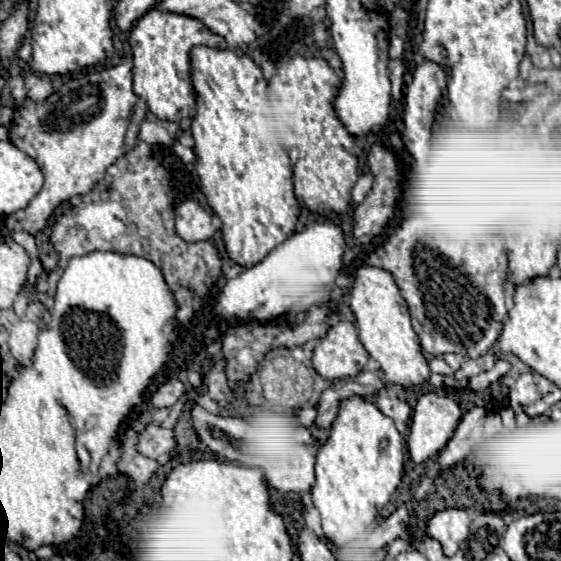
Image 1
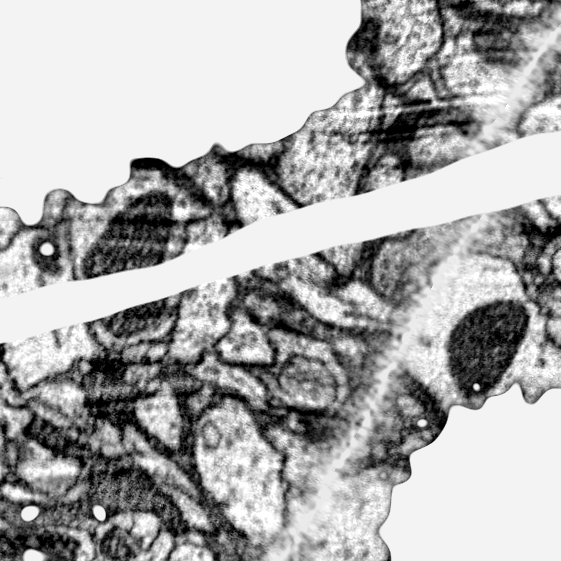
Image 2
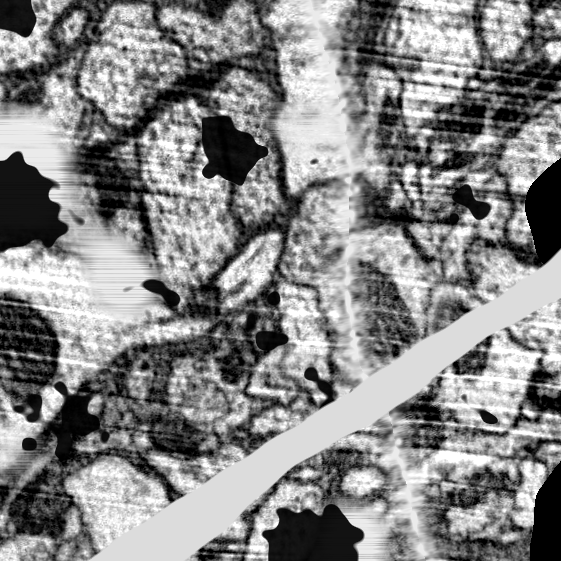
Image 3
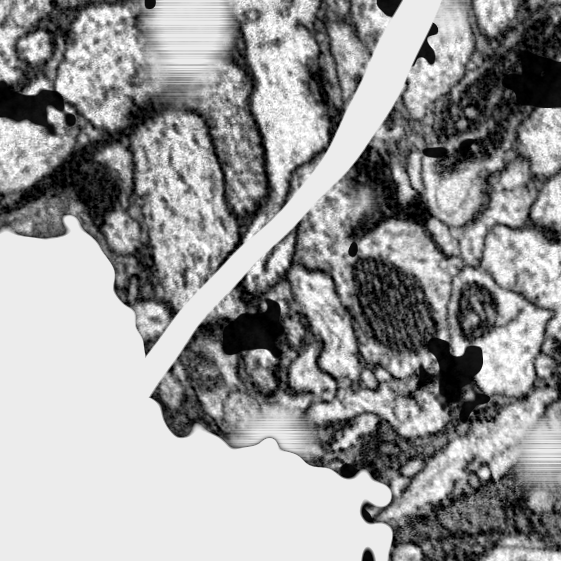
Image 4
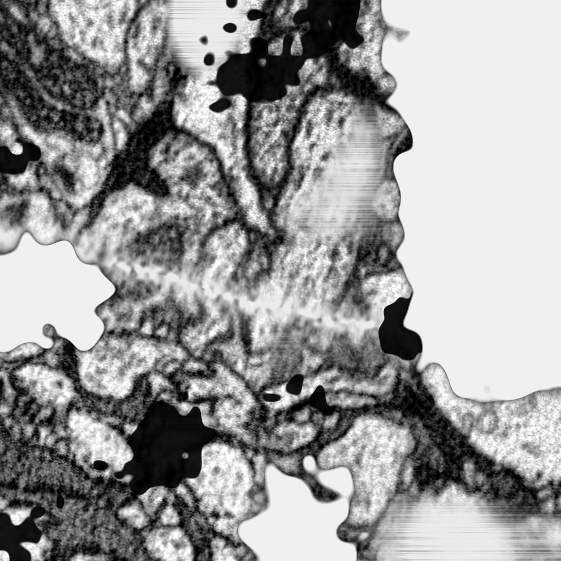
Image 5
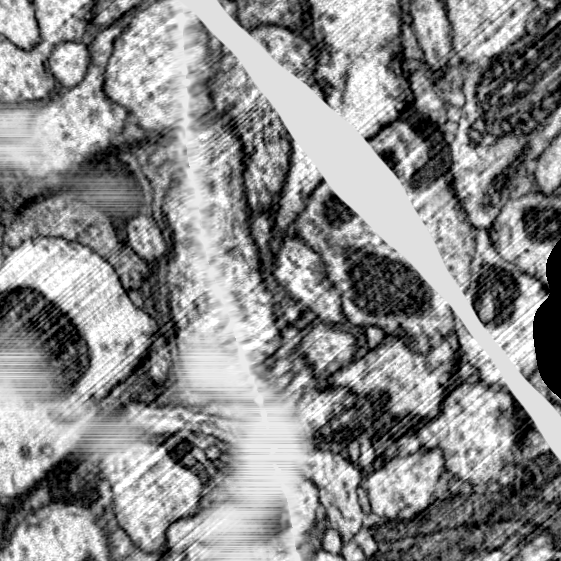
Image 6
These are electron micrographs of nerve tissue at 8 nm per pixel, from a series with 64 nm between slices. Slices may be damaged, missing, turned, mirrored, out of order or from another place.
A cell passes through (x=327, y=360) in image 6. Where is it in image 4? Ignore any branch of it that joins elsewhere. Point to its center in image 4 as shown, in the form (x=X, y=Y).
(x=304, y=376)

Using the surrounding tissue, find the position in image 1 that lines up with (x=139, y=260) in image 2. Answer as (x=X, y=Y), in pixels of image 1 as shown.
(x=441, y=300)

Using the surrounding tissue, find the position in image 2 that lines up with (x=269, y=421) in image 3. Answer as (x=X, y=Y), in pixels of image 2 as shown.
(x=237, y=382)

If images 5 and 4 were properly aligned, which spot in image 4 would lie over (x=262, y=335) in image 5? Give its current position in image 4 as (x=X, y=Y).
(x=266, y=383)

